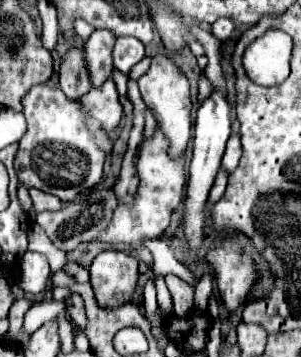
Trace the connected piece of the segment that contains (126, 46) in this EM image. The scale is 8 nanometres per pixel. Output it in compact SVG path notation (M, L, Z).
M117 37L113 47L113 65L121 73L129 75L131 67L145 57L145 45L135 37Z

